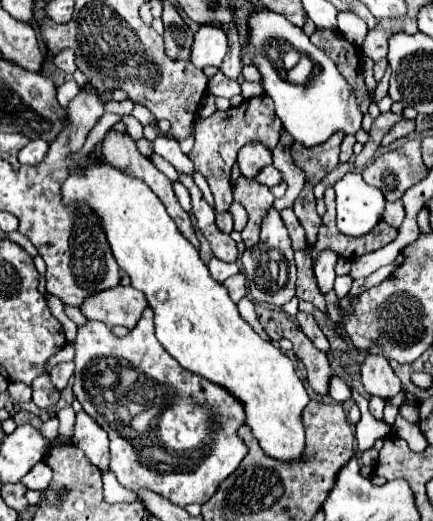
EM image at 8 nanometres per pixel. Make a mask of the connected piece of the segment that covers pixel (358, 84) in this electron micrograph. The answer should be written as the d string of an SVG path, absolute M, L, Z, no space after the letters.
M317 28L317 32L311 36L311 42L317 48L321 48L325 54L329 54L329 58L335 60L337 68L341 70L341 76L345 76L349 86L353 86L357 104L359 104L361 112L365 114L371 100L369 100L369 94L365 90L363 72L359 70L359 50L357 50L357 46L347 42L339 32L323 30L323 28Z

